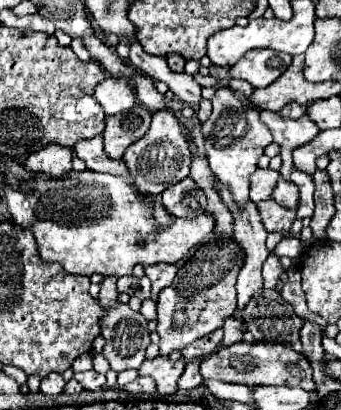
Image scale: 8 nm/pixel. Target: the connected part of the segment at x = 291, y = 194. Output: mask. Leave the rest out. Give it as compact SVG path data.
M280 177L274 193L272 193L274 201L278 205L284 205L286 209L298 209L298 203L300 203L300 195L298 195L298 187L292 183L292 181L284 181Z

